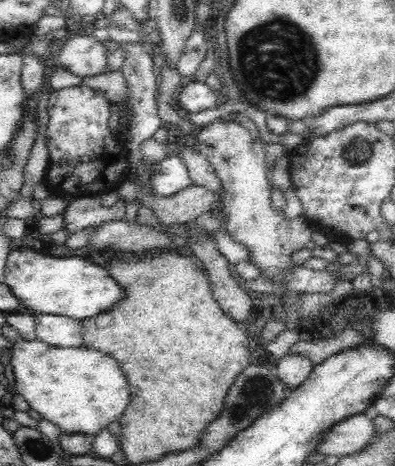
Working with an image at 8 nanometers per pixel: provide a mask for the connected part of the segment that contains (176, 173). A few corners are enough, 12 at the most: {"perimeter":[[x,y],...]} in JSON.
{"perimeter":[[181,156],[155,163],[152,191],[175,195],[194,184]]}

